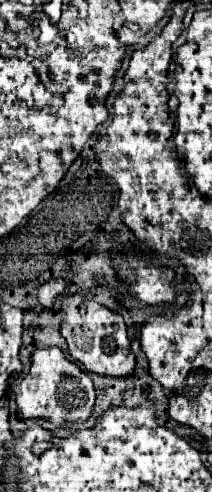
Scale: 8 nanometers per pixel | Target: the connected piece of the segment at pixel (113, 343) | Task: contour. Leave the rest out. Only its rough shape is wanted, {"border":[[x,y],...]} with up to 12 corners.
{"border":[[76,291],[60,335],[86,371],[124,377],[134,355],[122,315]]}

